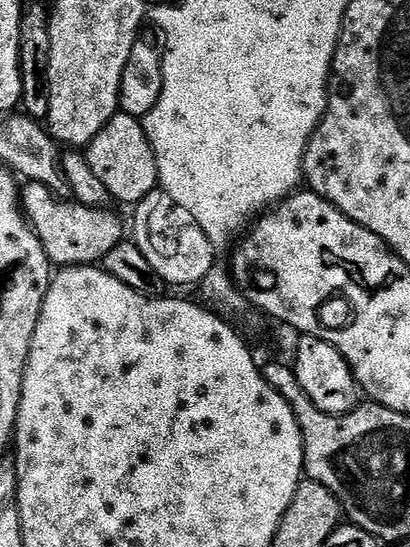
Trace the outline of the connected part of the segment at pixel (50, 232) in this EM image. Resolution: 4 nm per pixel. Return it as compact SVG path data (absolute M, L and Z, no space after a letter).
M29 182L22 191L22 210L36 232L42 249L48 255L48 262L57 268L82 267L99 264L114 249L114 245L125 242L124 223L112 211L106 211L103 206L88 207L75 201L60 203L61 196L44 184Z

